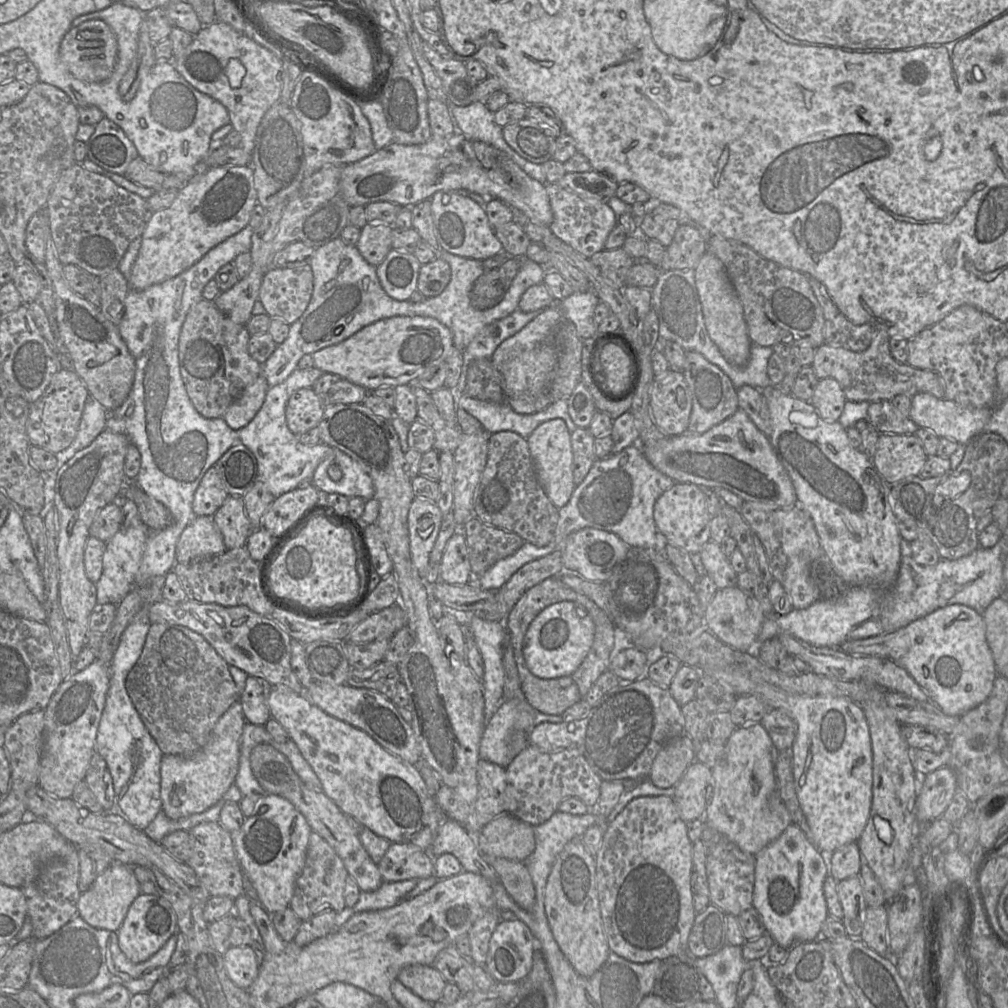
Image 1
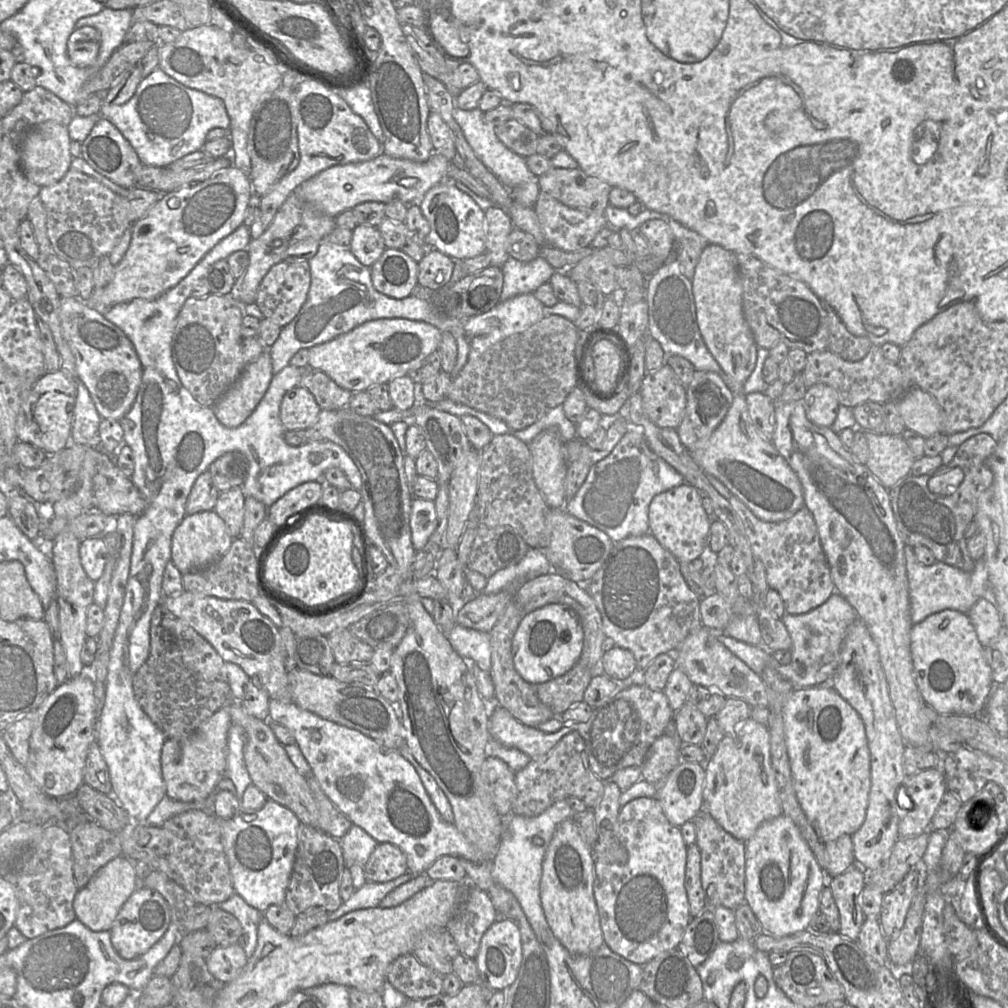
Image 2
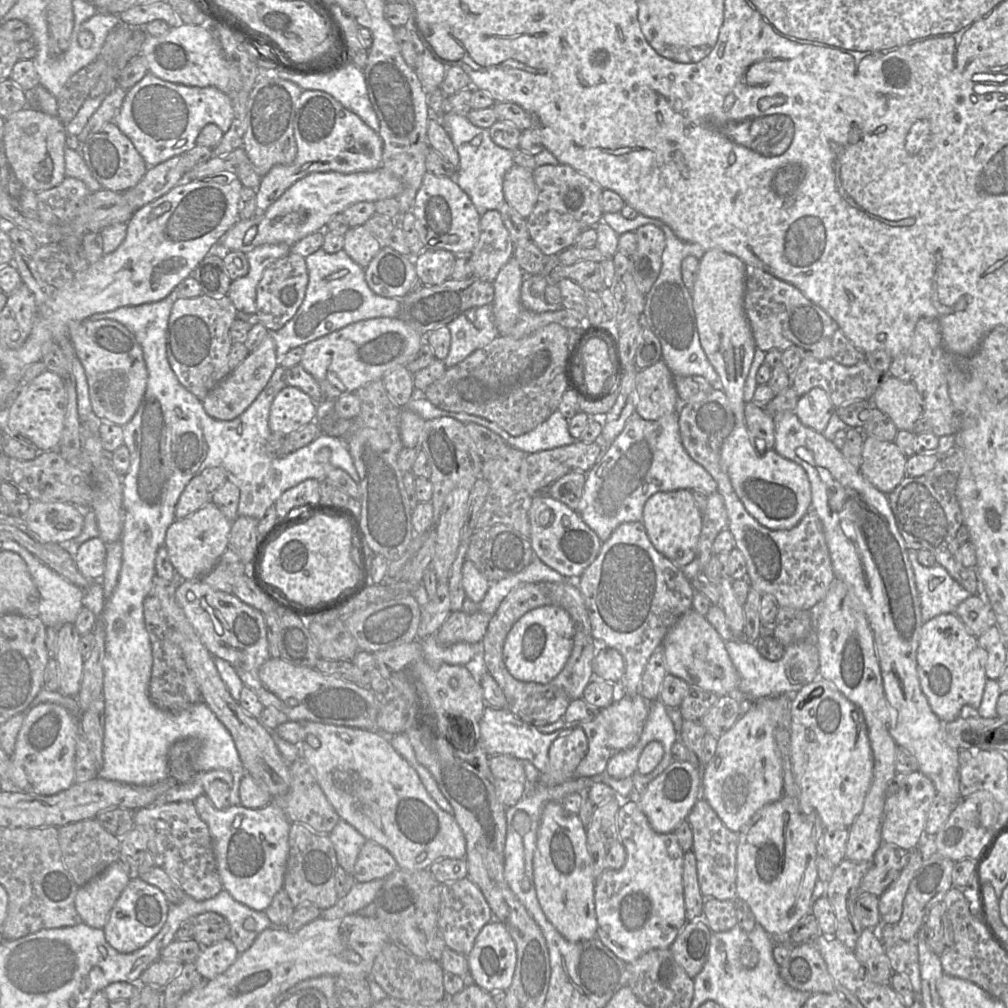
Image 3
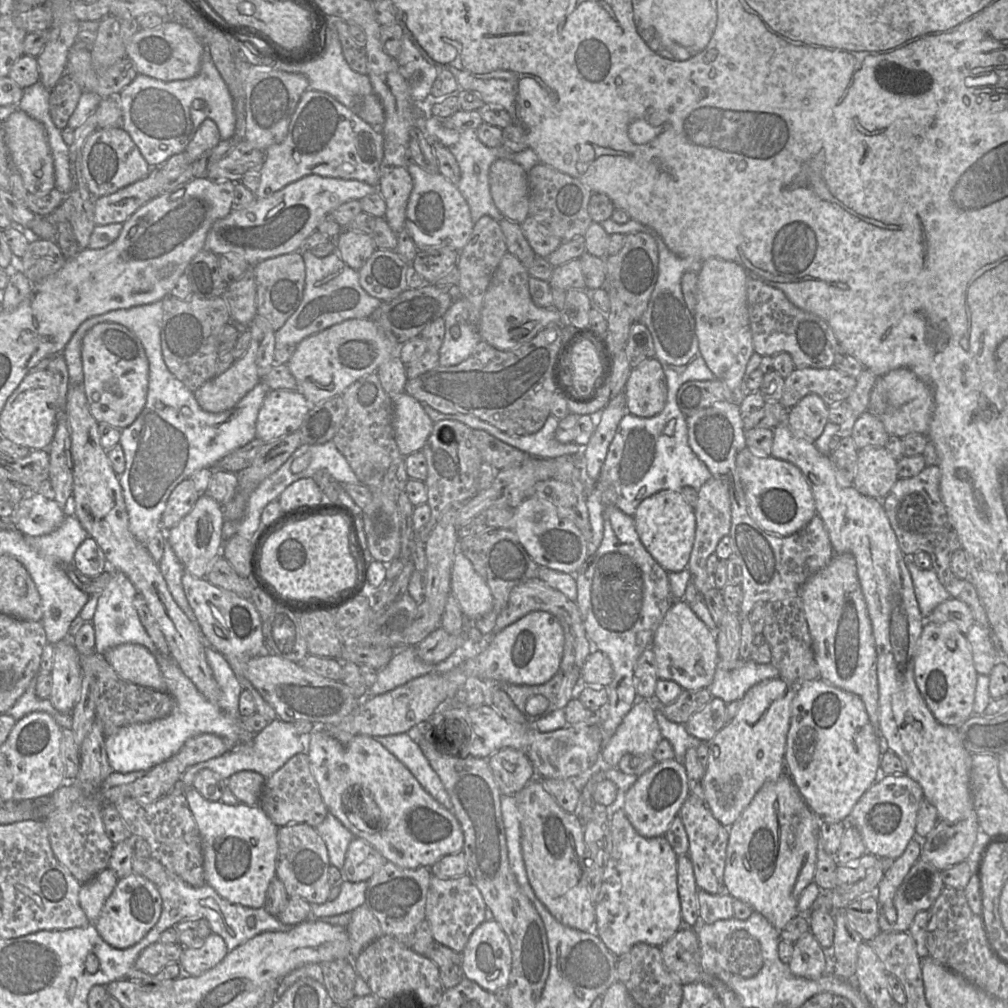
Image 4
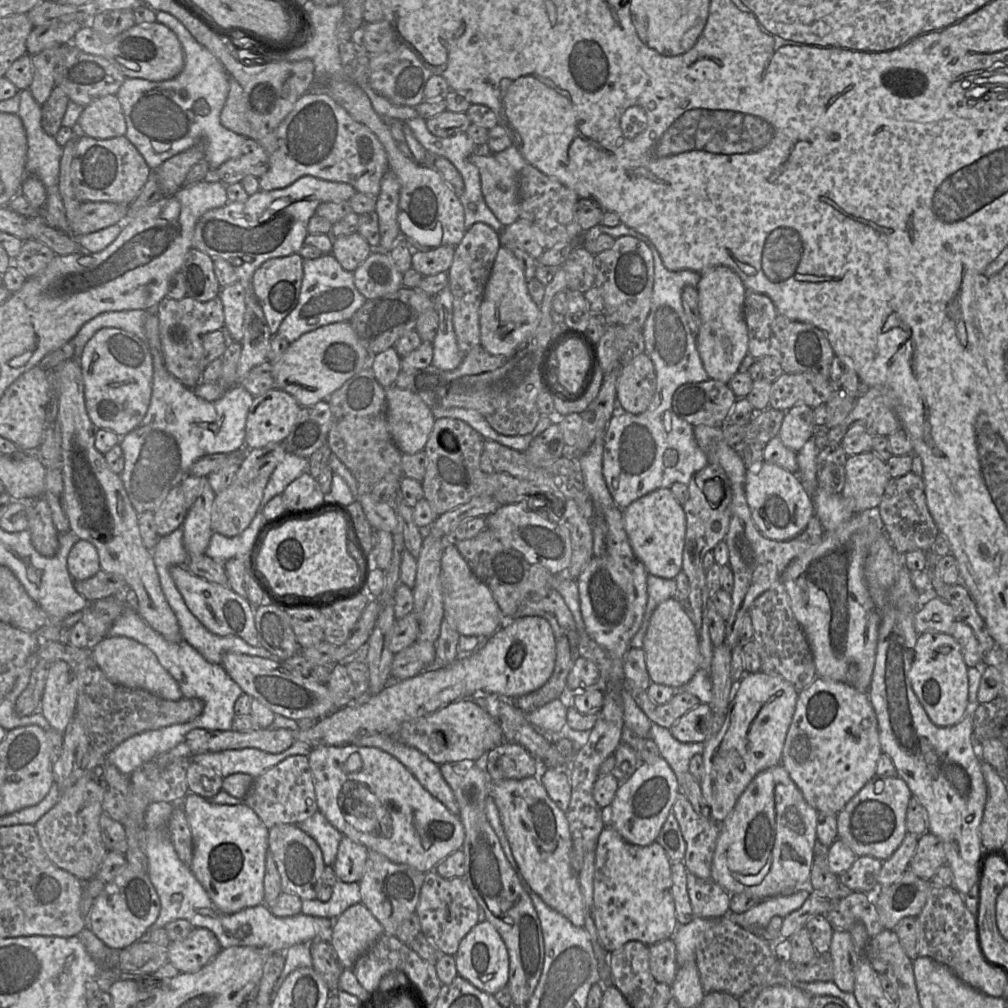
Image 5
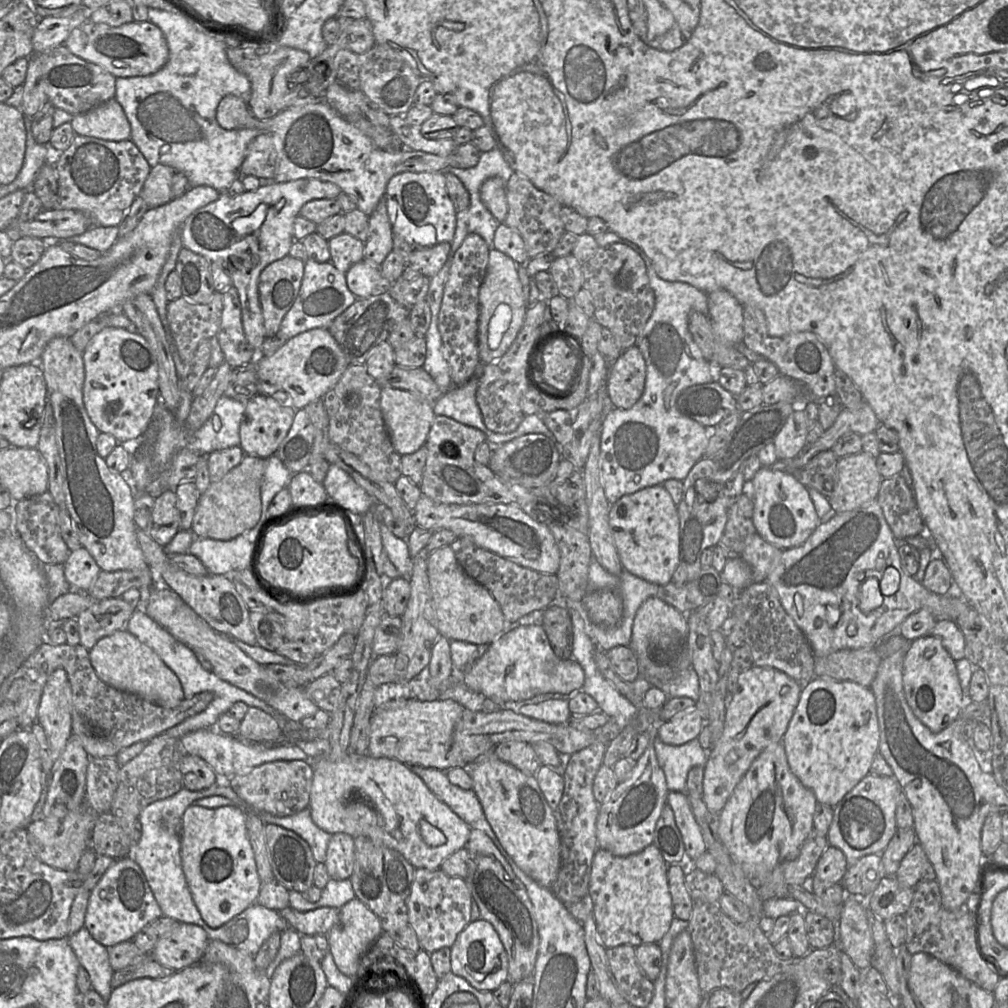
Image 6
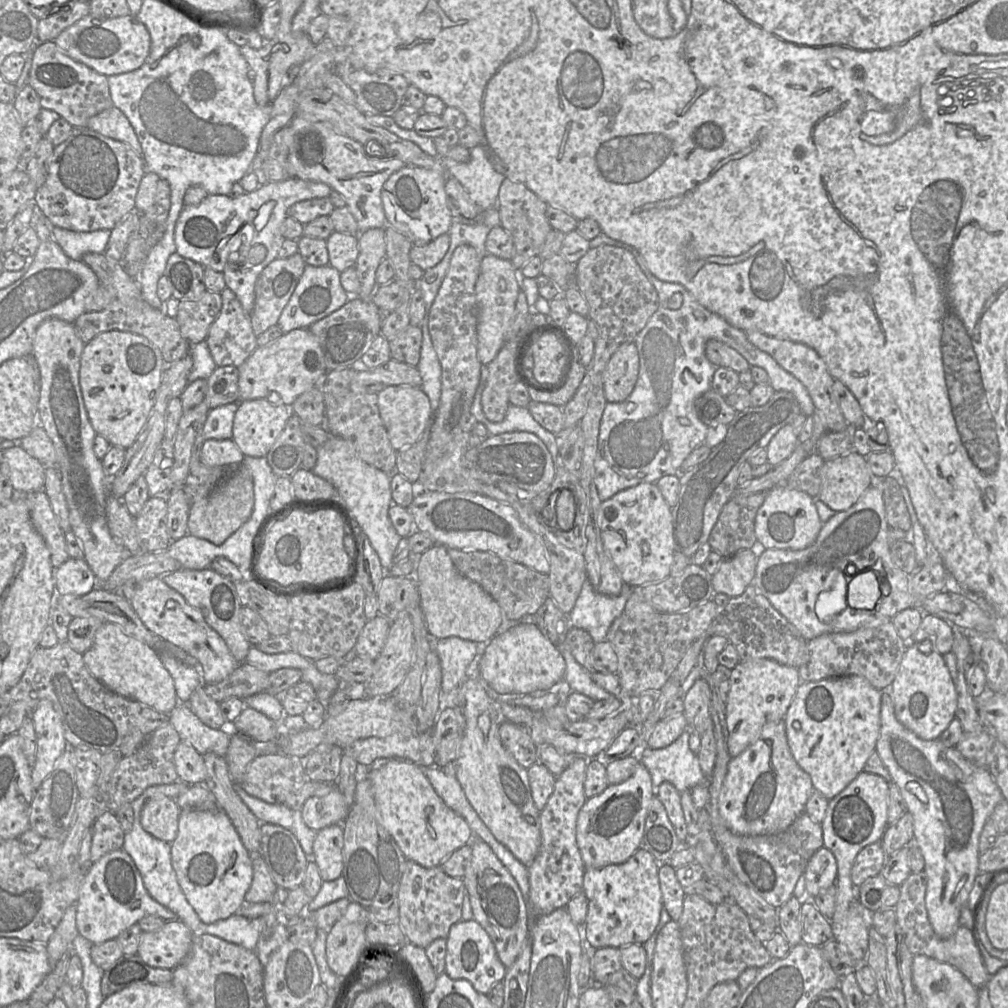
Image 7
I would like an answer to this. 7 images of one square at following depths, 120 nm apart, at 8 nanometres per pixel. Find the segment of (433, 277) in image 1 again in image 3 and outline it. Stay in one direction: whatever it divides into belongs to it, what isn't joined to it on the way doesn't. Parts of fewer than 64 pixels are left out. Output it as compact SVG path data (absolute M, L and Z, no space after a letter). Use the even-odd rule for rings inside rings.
M423 250L413 260L420 281L425 286L433 286L450 278L456 256L447 250Z

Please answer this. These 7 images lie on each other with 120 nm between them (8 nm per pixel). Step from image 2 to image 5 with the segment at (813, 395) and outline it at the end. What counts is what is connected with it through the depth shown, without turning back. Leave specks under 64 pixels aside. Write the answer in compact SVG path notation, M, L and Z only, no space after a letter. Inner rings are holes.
M797 404L785 412L777 436L787 448L798 452L812 438L816 429L813 408Z

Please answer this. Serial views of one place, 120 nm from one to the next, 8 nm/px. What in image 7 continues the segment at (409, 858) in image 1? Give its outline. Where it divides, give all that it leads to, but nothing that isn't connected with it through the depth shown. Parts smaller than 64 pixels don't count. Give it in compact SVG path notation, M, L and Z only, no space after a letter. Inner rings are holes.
M342 824L330 825L316 833L313 843L313 860L323 881L342 876L344 832Z

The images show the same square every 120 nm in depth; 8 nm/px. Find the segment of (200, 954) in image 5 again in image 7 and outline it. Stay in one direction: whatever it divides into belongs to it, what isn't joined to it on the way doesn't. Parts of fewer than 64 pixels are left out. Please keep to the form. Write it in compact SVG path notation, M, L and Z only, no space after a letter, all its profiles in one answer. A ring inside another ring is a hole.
M179 919L166 921L156 931L143 931L137 955L151 967L173 970L187 956L193 936Z

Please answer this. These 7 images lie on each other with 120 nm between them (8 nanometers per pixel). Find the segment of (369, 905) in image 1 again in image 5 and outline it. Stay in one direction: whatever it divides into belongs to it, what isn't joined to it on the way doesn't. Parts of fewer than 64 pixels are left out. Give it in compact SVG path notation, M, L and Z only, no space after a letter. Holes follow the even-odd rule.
M338 880L332 886L332 895L327 902L303 900L301 913L309 916L336 919L346 909L361 902L360 886L357 882Z

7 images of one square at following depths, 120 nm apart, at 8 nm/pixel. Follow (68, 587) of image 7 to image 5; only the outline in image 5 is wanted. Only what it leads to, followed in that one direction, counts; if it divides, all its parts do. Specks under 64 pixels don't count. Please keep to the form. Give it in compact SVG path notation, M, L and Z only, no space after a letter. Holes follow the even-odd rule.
M86 540L75 543L68 555L67 568L74 581L86 580L98 573L101 567L94 545Z

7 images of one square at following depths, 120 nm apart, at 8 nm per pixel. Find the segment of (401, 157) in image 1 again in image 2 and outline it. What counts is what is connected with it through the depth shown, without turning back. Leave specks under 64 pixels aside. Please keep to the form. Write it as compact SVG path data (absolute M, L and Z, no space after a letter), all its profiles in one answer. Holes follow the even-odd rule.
M433 152L425 162L393 158L384 153L363 162L329 167L301 183L293 191L319 212L336 217L345 210L363 202L388 203L399 200L405 205L420 205L425 193L433 186L447 180L450 160Z

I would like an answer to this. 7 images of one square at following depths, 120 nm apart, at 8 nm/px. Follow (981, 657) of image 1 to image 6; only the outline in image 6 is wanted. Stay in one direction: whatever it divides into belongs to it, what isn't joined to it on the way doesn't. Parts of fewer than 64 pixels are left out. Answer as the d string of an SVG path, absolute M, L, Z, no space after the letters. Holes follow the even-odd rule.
M925 635L911 642L903 665L903 688L914 715L932 732L939 733L951 725L963 709L963 691L955 660L939 637Z

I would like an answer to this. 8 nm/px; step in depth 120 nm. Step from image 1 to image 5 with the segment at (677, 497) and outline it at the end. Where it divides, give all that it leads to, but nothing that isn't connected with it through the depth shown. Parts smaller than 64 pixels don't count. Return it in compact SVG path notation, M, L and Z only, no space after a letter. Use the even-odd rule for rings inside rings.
M659 488L623 510L624 527L635 556L650 575L675 579L682 571L686 515L670 488Z

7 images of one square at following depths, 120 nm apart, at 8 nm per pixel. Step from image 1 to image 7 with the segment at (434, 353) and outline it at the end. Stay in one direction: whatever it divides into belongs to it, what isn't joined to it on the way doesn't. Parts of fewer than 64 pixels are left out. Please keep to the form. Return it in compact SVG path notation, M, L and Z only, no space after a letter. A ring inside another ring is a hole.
M294 329L283 333L281 337L265 346L258 346L253 353L239 366L238 392L239 402L266 399L271 392L276 392L284 405L291 406L295 399L312 387L320 387L320 378L328 373L324 355L317 338L306 329Z

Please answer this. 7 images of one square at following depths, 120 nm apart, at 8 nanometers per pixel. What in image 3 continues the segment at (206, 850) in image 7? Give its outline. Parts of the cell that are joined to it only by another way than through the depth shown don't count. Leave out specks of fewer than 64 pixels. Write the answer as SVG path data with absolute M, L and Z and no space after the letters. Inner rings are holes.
M206 795L198 796L193 804L208 826L223 888L236 901L255 911L265 911L275 894L284 889L291 825L284 811L273 801L258 809L239 804L218 810Z

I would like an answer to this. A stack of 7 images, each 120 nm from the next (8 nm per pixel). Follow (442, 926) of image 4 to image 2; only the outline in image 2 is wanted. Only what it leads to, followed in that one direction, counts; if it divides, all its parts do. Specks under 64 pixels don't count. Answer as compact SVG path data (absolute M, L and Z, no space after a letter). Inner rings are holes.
M468 884L466 889L464 891L459 892L458 896L458 905L453 912L452 918L449 920L446 929L449 931L449 933L454 938L460 954L475 959L478 949L480 946L480 941L483 936L483 934L487 931L487 929L495 922L495 908L492 904L492 901L488 895L487 892L477 888L474 885Z

